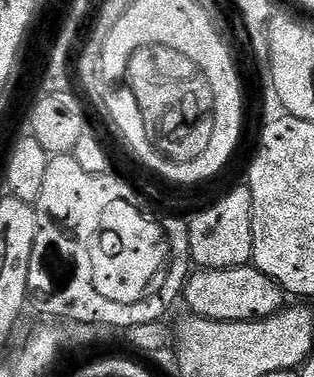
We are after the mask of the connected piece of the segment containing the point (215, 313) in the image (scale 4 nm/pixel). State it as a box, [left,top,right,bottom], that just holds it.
[183,265,283,323]

